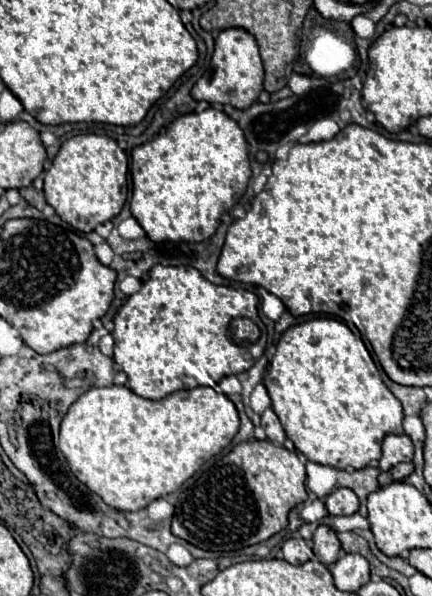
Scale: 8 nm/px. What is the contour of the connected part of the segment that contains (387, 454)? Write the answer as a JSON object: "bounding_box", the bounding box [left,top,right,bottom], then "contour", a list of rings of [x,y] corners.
{"bounding_box":[380,434,414,472],"contour":[[[388,434],[382,442],[382,458],[380,458],[380,470],[388,472],[392,466],[400,464],[400,462],[412,462],[414,458],[414,446],[412,440],[404,434],[404,436],[396,436],[396,434]]]}

